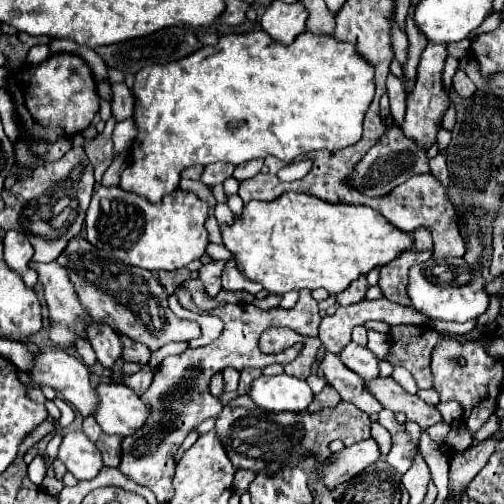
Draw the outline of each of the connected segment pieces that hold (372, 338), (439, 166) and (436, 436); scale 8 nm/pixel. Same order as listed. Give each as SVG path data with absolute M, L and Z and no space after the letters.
M368 330L367 337L367 347L369 347L369 349L373 349L373 353L377 353L377 355L379 355L379 359L385 359L387 349L389 349L389 337L375 330Z
M439 153L437 157L433 157L429 161L429 167L431 167L431 173L441 181L441 185L447 189L449 185L449 175L447 175L447 161L445 161L445 153Z
M444 420L426 429L429 436L439 445L443 444L446 436L451 430L451 425Z

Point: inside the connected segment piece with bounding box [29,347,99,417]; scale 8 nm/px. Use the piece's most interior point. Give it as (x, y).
(66, 374)

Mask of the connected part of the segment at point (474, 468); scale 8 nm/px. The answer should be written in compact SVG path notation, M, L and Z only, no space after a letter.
M485 439L475 447L453 453L449 459L449 489L463 493L465 487L473 481L473 477L487 465L499 441L501 439Z

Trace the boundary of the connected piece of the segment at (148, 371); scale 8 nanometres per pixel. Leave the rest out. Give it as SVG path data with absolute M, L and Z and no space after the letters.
M143 367L141 371L137 371L135 375L131 375L131 377L123 377L125 379L125 383L135 391L135 393L145 393L147 389L149 389L149 385L151 385L151 381L153 381L153 375L155 375L155 369L153 367Z

